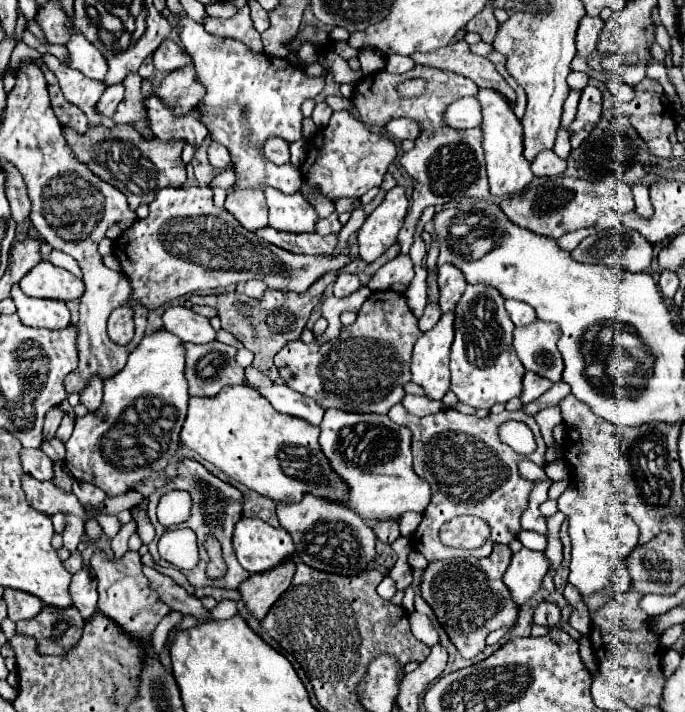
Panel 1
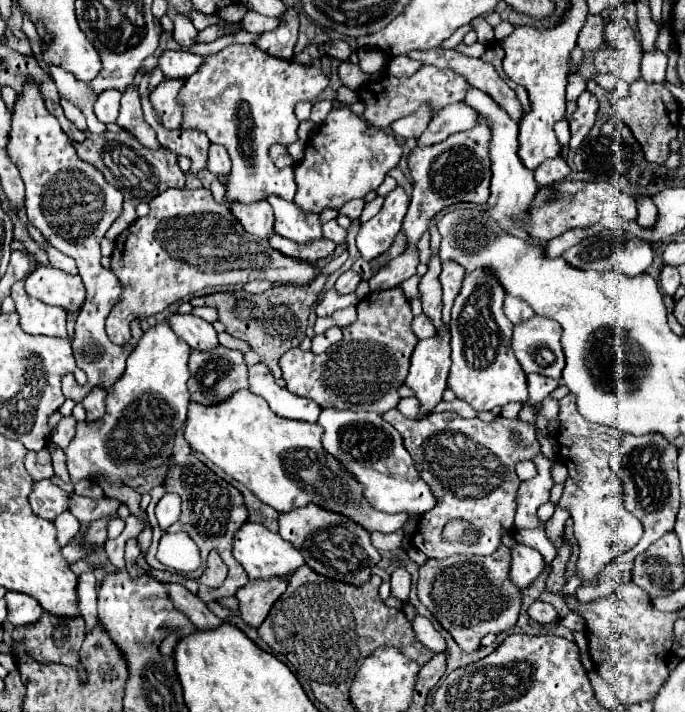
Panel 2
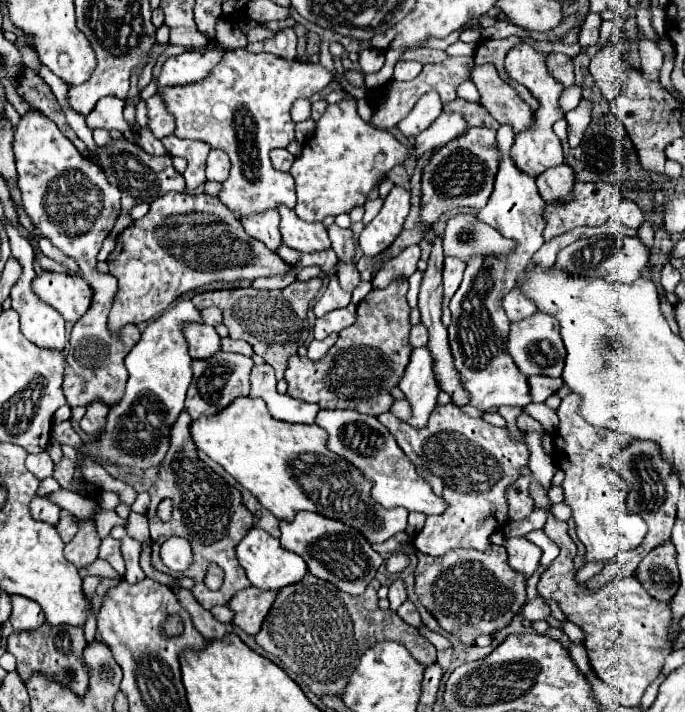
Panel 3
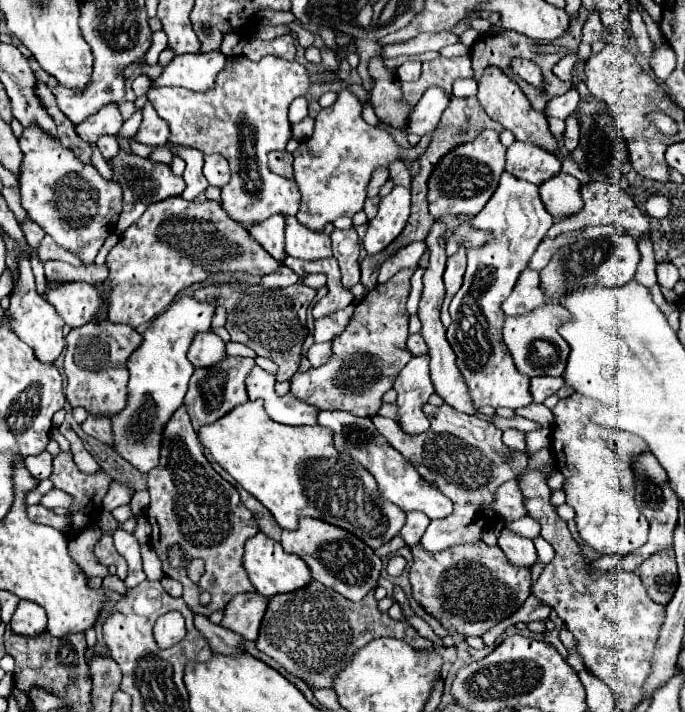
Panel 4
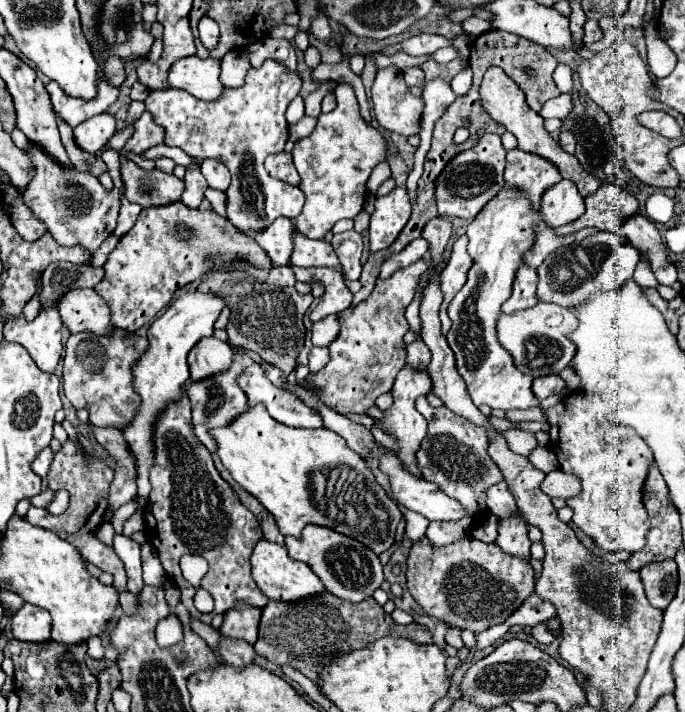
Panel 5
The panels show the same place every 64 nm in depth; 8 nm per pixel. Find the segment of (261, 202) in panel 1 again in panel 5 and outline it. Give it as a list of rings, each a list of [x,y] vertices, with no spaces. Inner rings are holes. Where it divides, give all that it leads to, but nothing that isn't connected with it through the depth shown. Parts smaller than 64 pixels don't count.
[[[278,218],[272,226],[258,232],[254,240],[266,250],[268,258],[276,266],[286,266],[290,262],[294,244],[294,222],[290,218]]]

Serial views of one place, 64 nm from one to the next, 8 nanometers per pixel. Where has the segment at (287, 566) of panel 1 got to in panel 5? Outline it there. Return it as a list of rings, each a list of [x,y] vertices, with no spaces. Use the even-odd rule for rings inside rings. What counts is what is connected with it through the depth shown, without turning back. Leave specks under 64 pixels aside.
[[[238,606],[238,608],[224,614],[220,634],[226,638],[246,640],[248,644],[254,644],[258,638],[258,620],[260,620],[258,608]]]

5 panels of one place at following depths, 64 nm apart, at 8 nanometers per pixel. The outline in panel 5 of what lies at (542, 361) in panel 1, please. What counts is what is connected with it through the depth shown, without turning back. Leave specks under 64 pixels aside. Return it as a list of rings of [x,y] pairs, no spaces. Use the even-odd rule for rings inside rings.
[[[536,304],[532,308],[526,308],[526,310],[520,310],[520,312],[514,312],[514,314],[502,314],[496,322],[496,332],[498,332],[498,342],[512,354],[514,358],[514,364],[518,370],[522,372],[532,372],[532,370],[526,370],[526,348],[524,344],[530,340],[530,338],[548,338],[552,340],[554,346],[558,346],[560,350],[560,358],[552,364],[546,364],[544,368],[536,370],[536,376],[544,376],[544,374],[560,374],[562,368],[566,368],[572,360],[572,356],[576,354],[576,346],[572,344],[572,340],[568,340],[568,334],[574,332],[578,320],[574,316],[574,312],[562,308],[562,306],[556,306],[556,304]]]

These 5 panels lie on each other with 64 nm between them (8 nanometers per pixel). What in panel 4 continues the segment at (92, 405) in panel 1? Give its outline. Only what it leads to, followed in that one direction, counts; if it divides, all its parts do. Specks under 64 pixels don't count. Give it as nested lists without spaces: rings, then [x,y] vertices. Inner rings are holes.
[[[88,416],[88,420],[82,424],[82,430],[100,440],[102,444],[108,444],[108,446],[114,446],[114,436],[112,436],[112,422],[106,420],[106,418],[94,418],[94,416]]]

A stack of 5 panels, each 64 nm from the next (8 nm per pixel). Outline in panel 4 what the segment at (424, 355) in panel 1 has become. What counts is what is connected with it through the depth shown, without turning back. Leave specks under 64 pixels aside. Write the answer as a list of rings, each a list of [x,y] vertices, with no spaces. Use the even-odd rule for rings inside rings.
[[[414,356],[400,376],[394,382],[398,394],[398,424],[410,436],[418,436],[430,428],[428,418],[422,412],[422,406],[428,402],[428,396],[434,394],[434,386],[428,370],[428,356]]]

